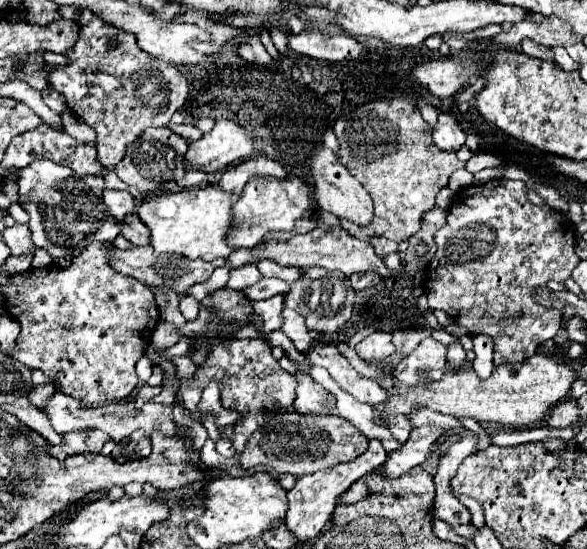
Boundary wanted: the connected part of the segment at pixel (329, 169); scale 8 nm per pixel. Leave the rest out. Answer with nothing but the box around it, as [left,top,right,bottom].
[311,148,373,226]

